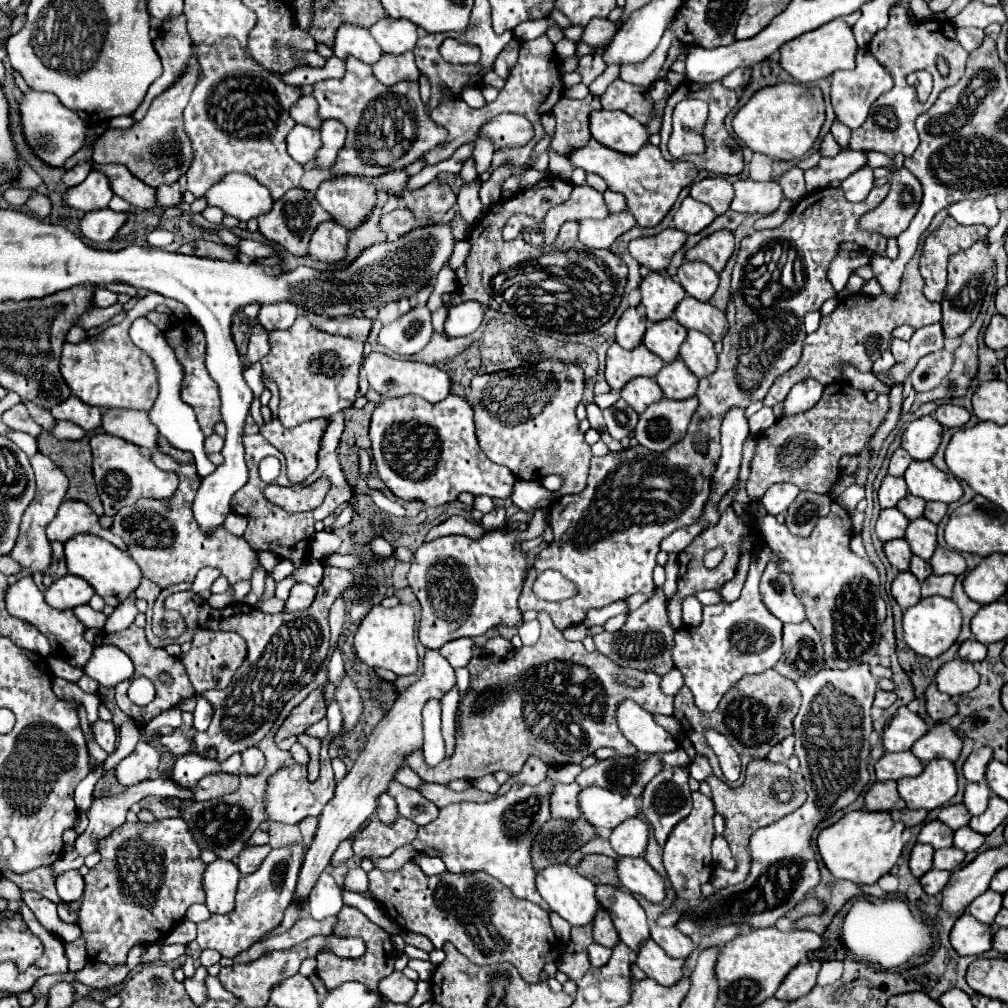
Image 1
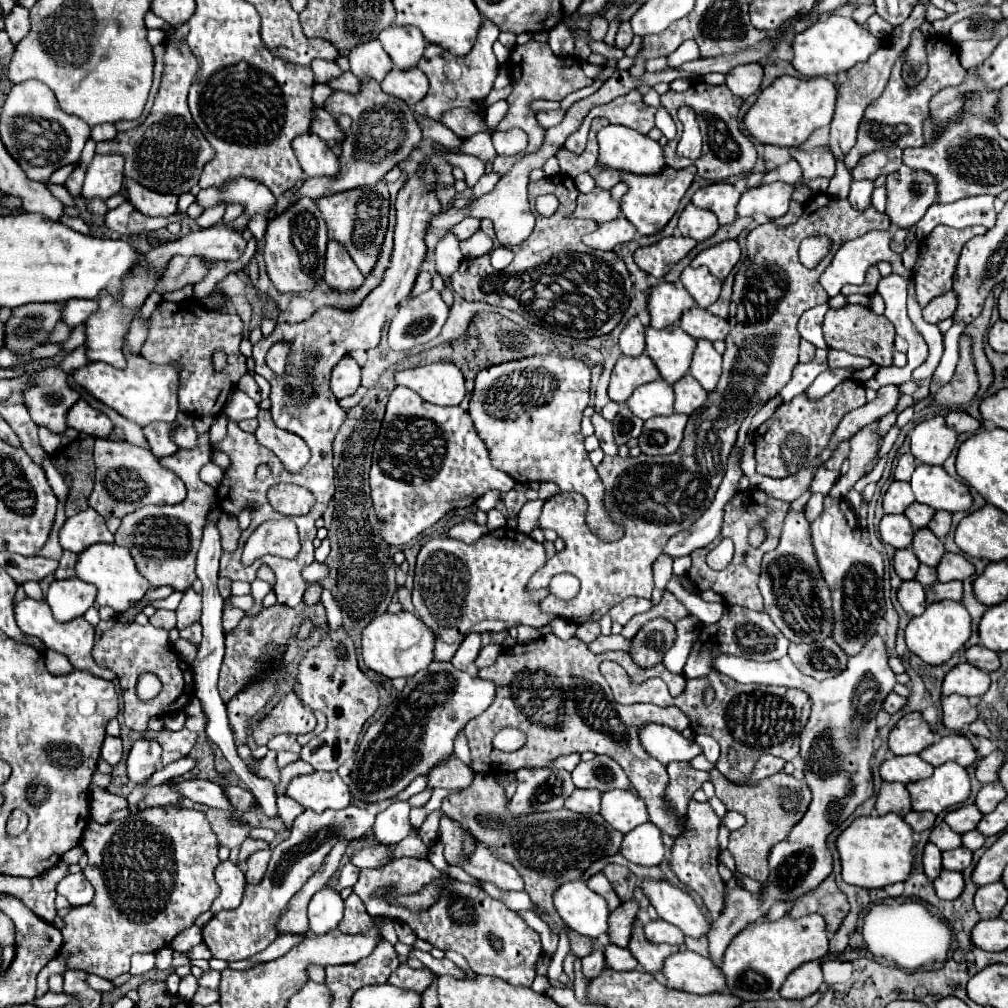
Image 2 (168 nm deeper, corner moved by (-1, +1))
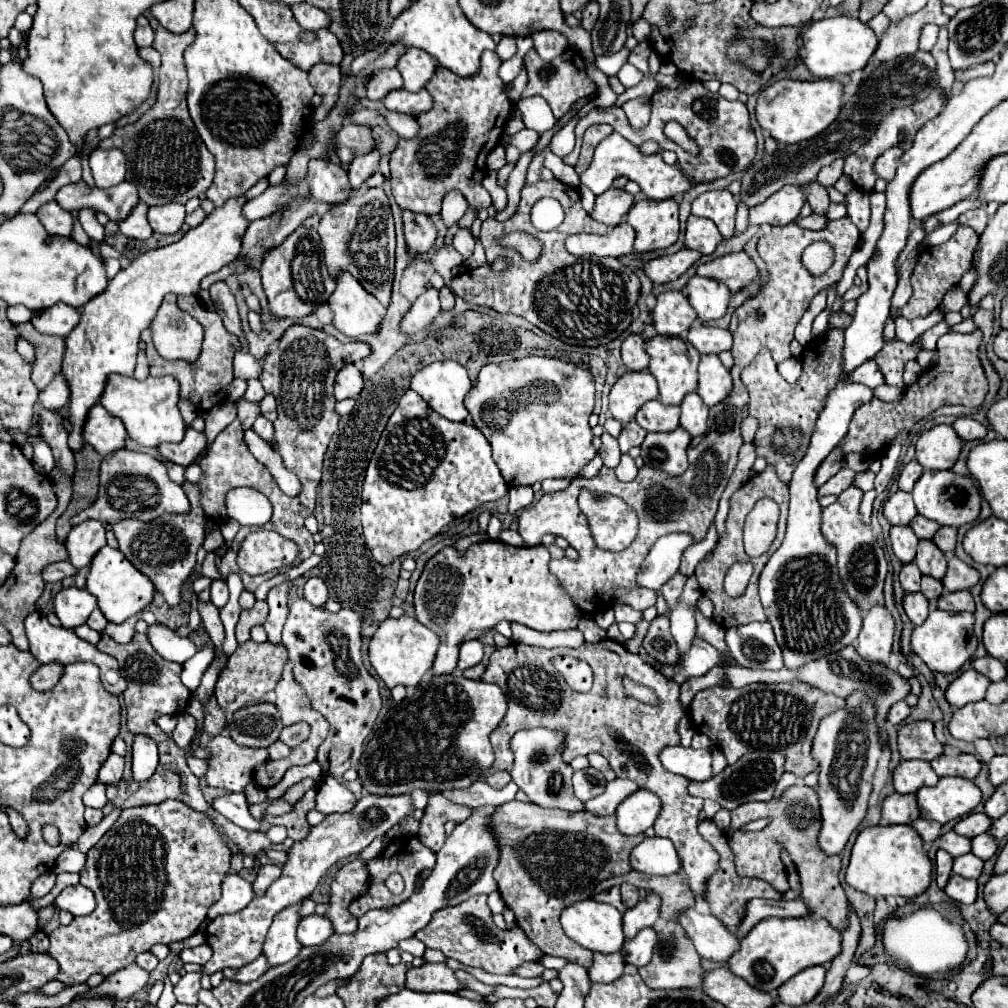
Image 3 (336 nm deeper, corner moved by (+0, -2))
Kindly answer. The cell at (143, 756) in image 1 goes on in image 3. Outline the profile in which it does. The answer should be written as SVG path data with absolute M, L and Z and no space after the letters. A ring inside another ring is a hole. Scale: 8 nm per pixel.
M144 734L134 736L132 746L132 772L136 782L144 782L152 776L158 766L158 748L156 742Z

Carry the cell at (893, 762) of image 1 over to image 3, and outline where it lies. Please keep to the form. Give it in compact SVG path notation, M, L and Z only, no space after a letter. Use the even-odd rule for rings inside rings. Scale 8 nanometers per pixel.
M904 760L894 770L894 788L900 794L918 792L922 786L936 786L938 780L940 778L932 770L930 762L922 762L922 760L912 760L912 762Z

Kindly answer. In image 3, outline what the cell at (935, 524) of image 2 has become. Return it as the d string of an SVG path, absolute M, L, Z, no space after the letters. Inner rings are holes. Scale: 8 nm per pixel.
M942 526L936 536L934 536L934 544L944 552L944 554L952 554L958 542L958 528L956 526Z

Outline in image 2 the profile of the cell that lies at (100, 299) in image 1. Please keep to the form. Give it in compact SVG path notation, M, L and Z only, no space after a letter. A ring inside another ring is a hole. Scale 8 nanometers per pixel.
M77 299L77 301L69 301L65 305L65 311L63 311L63 321L69 323L71 327L77 327L79 323L85 323L87 317L91 317L91 313L95 313L99 309L99 301L93 299Z

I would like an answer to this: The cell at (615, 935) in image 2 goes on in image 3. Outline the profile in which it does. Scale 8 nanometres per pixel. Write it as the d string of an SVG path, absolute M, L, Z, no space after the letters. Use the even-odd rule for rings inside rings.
M652 892L644 900L640 900L638 906L634 906L632 910L626 910L626 914L624 914L626 940L636 936L640 930L654 926L654 922L658 920L658 914L660 914L660 904L662 904L662 898Z

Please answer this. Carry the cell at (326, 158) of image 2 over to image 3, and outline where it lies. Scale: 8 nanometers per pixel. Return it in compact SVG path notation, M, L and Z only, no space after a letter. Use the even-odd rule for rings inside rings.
M310 160L308 172L312 172L312 198L330 206L348 200L352 186L348 174L338 164L320 164L320 160Z

